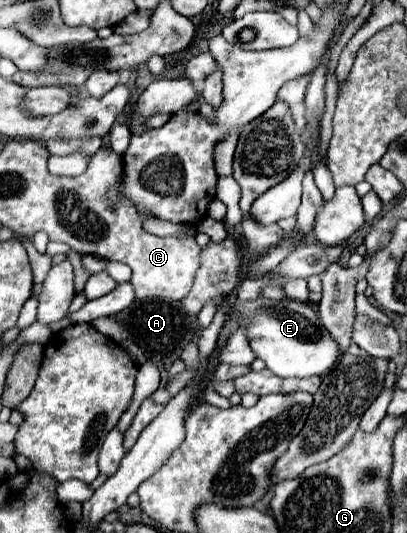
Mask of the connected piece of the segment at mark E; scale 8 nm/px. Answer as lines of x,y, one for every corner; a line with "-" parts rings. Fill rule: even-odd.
271,299
257,301
231,301
231,311
237,311
245,321
247,337
257,357
261,357
269,371
277,377
313,377
327,375
339,361
339,345
331,339
331,333
319,321
311,303
299,303
285,299
283,303

